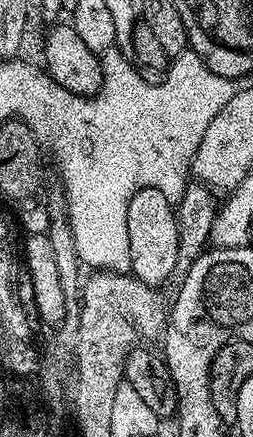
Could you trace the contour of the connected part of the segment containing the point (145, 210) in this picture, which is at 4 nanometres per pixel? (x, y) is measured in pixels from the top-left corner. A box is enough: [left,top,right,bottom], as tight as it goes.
[127,189,179,287]

